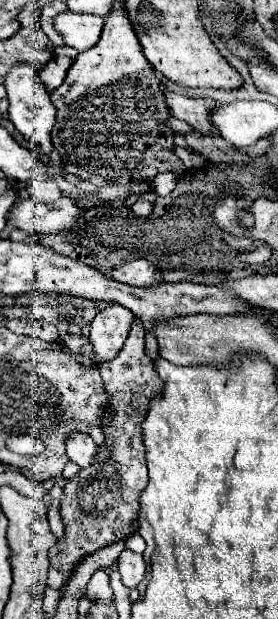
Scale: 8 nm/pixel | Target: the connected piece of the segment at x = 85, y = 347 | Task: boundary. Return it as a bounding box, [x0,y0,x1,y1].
[59,328,93,356]

